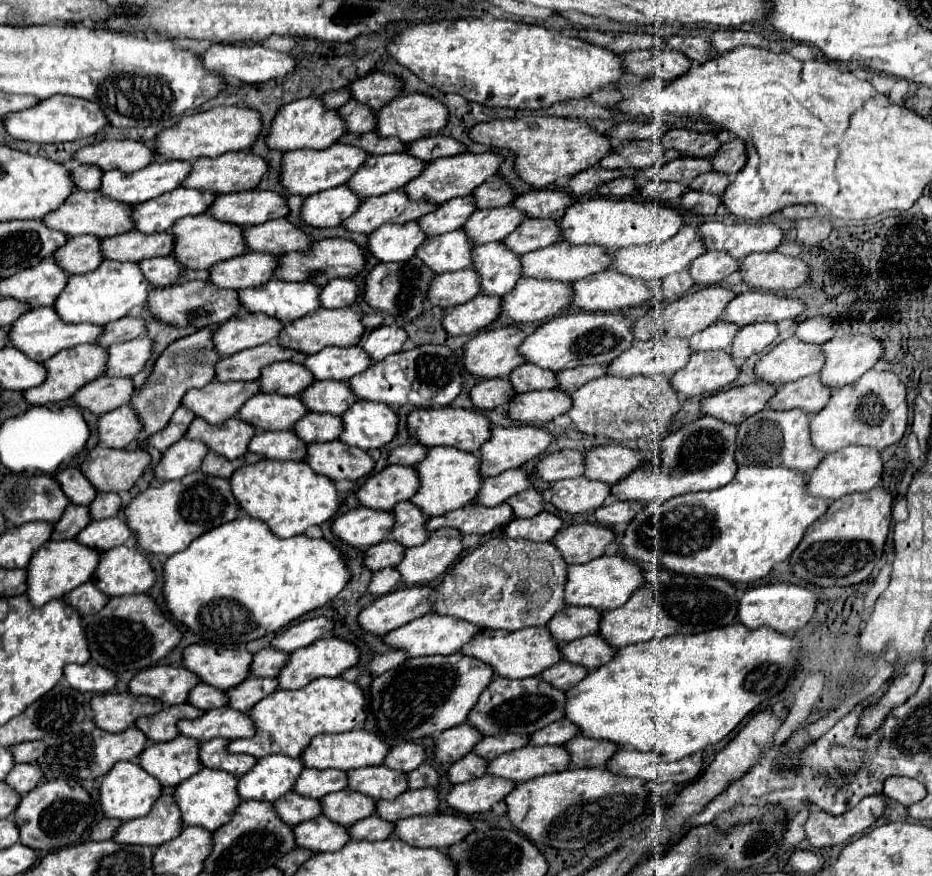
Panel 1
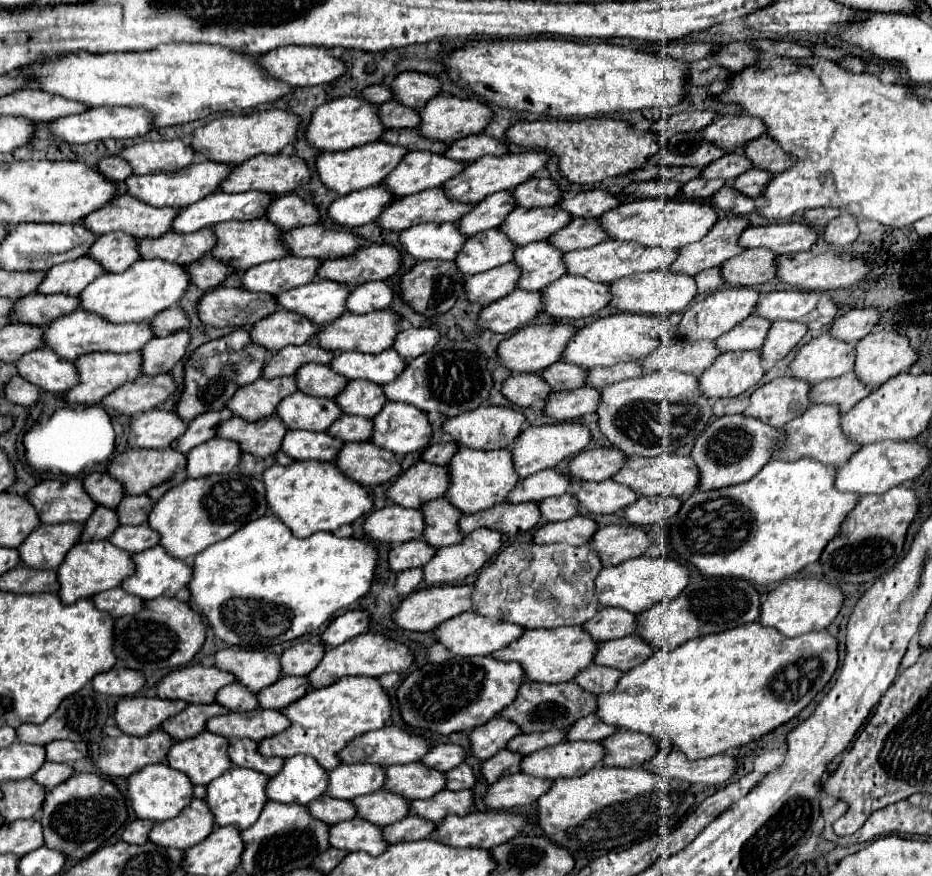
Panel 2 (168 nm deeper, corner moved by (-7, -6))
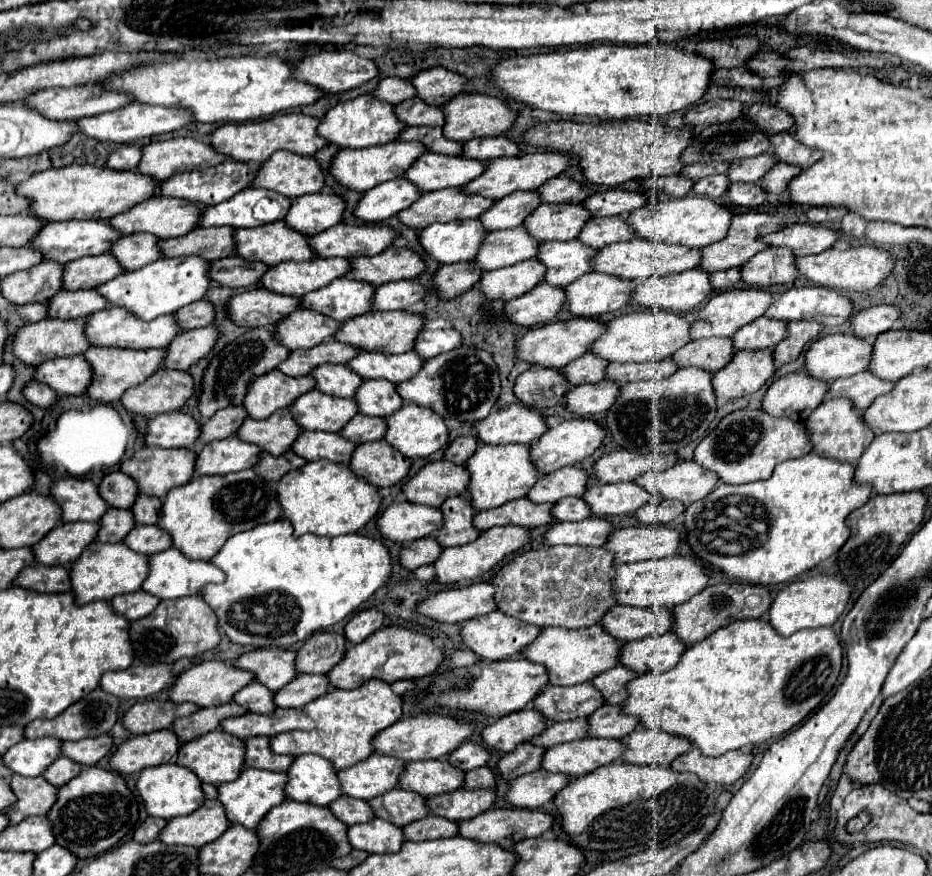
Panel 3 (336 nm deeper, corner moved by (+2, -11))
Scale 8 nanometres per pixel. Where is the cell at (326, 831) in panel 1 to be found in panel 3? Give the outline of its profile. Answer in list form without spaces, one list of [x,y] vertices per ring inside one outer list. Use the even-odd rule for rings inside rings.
[[[374,818],[370,822],[350,826],[348,842],[354,850],[364,850],[368,854],[388,854],[400,850],[404,836],[402,828]]]

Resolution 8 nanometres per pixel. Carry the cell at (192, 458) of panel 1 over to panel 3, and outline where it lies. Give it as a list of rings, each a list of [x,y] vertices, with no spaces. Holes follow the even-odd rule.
[[[236,436],[210,442],[198,452],[196,456],[196,466],[194,472],[198,476],[206,474],[230,474],[230,472],[240,472],[246,468],[252,468],[260,456],[260,448],[254,444],[242,442]]]

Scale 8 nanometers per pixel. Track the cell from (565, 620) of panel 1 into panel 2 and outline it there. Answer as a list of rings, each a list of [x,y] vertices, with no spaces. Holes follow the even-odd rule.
[[[603,607],[583,627],[595,641],[603,643],[633,635],[637,631],[637,615],[621,611],[621,607]]]

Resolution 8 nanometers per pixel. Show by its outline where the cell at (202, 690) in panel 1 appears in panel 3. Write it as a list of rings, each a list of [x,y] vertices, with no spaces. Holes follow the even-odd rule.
[[[250,682],[248,686],[244,686],[242,690],[238,690],[234,694],[234,702],[240,706],[246,706],[248,712],[256,712],[256,714],[268,714],[272,712],[276,706],[272,704],[272,694],[268,688],[264,688],[260,682]]]

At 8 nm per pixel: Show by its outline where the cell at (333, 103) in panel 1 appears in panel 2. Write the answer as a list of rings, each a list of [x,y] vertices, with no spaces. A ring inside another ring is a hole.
[[[379,83],[379,85],[369,85],[369,87],[363,91],[363,97],[365,97],[367,101],[375,103],[375,105],[381,105],[381,103],[393,99],[393,91],[391,91],[389,85]]]

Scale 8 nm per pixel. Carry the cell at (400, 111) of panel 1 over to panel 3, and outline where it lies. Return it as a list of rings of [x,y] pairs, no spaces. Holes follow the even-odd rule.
[[[458,94],[440,108],[446,118],[444,138],[454,142],[468,142],[472,138],[482,138],[482,136],[500,136],[512,126],[516,118],[516,114],[506,106],[504,100],[484,94]]]

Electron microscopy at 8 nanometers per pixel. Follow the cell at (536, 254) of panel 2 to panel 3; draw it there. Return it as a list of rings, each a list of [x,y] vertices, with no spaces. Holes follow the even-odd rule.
[[[578,240],[540,244],[536,260],[546,268],[542,284],[564,288],[578,276],[590,272],[590,258],[594,254],[596,254],[594,248],[582,246]]]

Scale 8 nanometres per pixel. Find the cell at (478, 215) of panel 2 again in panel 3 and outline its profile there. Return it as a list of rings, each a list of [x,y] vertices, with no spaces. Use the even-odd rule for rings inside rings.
[[[512,192],[502,200],[496,200],[494,206],[478,216],[478,220],[486,232],[516,228],[536,206],[540,206],[536,192]]]

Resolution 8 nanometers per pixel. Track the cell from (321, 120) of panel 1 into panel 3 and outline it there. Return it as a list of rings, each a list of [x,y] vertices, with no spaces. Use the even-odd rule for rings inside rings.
[[[370,94],[358,96],[354,100],[346,100],[330,108],[324,118],[320,120],[318,134],[324,138],[328,144],[334,144],[338,148],[368,148],[368,146],[378,146],[378,144],[388,144],[396,140],[396,132],[404,128],[388,102],[380,102]]]

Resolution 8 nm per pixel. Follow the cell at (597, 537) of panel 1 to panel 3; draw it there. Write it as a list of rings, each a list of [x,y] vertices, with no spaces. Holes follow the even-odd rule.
[[[666,526],[620,528],[604,544],[614,554],[614,564],[666,558],[678,552],[680,534]]]

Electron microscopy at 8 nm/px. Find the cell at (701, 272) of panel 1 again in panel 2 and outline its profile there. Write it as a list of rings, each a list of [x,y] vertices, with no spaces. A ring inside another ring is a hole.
[[[765,247],[747,249],[741,255],[723,263],[723,277],[729,285],[761,285],[769,279],[775,279],[777,253],[771,253]]]

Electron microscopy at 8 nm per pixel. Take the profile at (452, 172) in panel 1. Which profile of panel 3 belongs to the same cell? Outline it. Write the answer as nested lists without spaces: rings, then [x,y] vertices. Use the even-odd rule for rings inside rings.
[[[536,152],[526,156],[514,156],[514,158],[494,158],[486,164],[484,172],[476,180],[468,182],[462,190],[466,194],[480,194],[490,200],[500,200],[516,190],[536,190],[540,184],[566,170],[566,166],[568,166],[568,156],[556,152]]]

